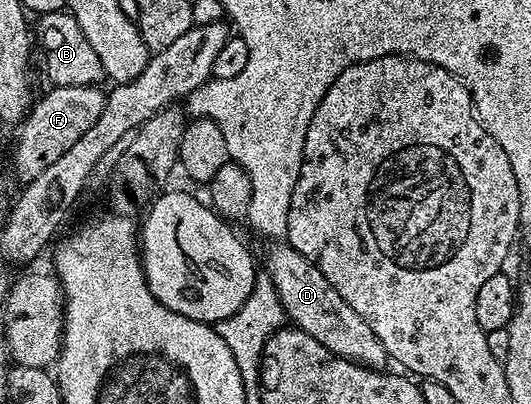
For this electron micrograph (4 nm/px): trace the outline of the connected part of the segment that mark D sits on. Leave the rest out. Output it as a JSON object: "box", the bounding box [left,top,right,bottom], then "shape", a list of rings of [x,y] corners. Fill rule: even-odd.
{"box":[265,242,388,370],"shape":[[[274,242],[266,252],[265,275],[269,276],[272,286],[282,303],[282,309],[286,312],[286,320],[304,334],[312,334],[320,346],[346,360],[352,360],[364,368],[382,370],[387,367],[388,357],[384,346],[380,346],[380,338],[372,334],[368,322],[336,294],[332,282],[320,274],[320,270],[314,265],[309,256],[300,254],[289,242]]]}

